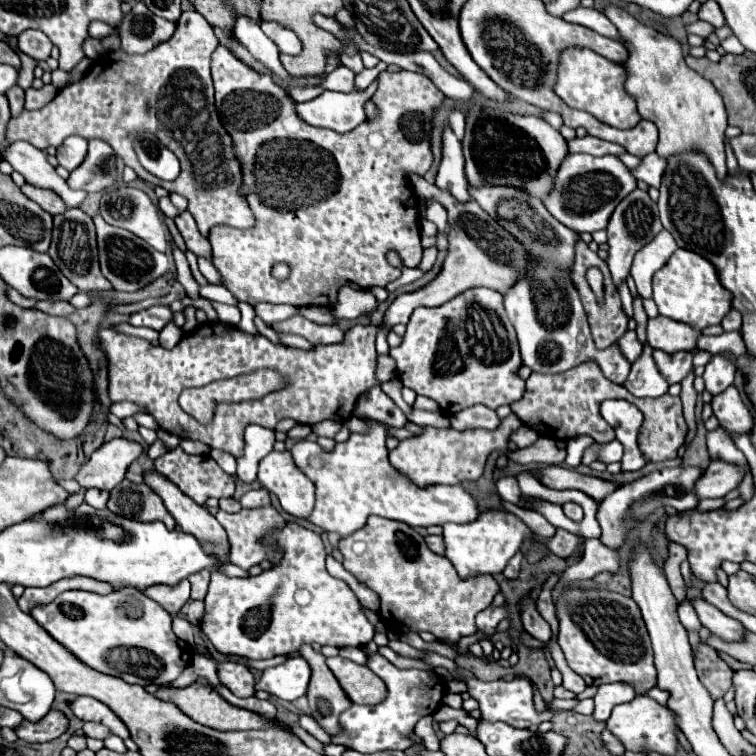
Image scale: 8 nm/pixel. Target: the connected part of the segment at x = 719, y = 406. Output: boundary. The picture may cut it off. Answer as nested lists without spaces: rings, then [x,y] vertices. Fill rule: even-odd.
[[[730,385],[726,391],[712,397],[714,415],[730,435],[732,433],[750,433],[752,429],[752,415],[748,413],[746,403],[740,397],[740,391]]]

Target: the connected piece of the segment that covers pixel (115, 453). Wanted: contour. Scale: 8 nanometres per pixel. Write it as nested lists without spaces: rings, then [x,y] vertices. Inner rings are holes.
[[[120,437],[104,443],[90,461],[80,469],[76,481],[82,487],[96,487],[96,489],[114,489],[122,479],[132,461],[142,455],[142,445],[138,441]]]

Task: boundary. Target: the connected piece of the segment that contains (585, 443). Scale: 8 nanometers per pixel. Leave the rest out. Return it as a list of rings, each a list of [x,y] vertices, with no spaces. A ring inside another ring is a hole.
[[[578,435],[568,439],[568,447],[566,447],[566,465],[568,467],[578,467],[580,459],[584,455],[584,451],[594,443],[594,439],[590,435]]]

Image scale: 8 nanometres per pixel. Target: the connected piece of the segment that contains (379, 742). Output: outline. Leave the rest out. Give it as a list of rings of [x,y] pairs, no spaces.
[[[370,653],[366,663],[388,687],[388,695],[378,705],[352,705],[348,711],[340,715],[342,733],[332,737],[332,743],[346,745],[348,749],[356,749],[360,753],[374,753],[374,751],[388,751],[388,749],[408,749],[414,745],[414,727],[416,723],[432,715],[446,695],[446,685],[442,677],[428,669],[398,669],[388,659],[384,659],[380,653]]]

